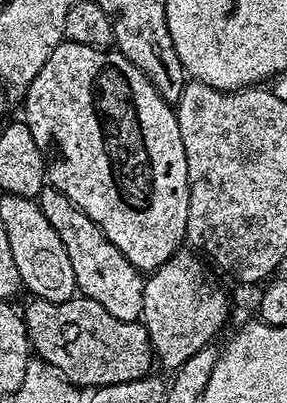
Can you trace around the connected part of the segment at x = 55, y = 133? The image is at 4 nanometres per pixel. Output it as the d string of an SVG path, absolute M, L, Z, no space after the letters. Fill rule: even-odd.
M62 40L55 48L55 52L51 52L51 56L47 56L47 64L43 64L43 68L39 68L39 76L35 76L35 80L31 80L28 90L25 92L23 105L25 105L23 120L31 128L31 136L35 136L35 144L39 144L45 157L48 185L63 192L63 196L67 196L67 200L71 200L71 204L80 208L103 231L107 240L111 240L111 244L115 244L115 248L119 248L119 252L123 252L123 256L127 256L127 260L131 260L133 267L142 272L158 270L163 263L171 260L173 254L182 249L183 243L186 241L189 177L187 176L187 152L183 148L183 136L179 136L177 111L170 103L163 100L163 96L159 96L159 92L155 92L151 80L147 80L147 76L143 76L143 72L139 72L139 68L135 68L135 64L131 64L131 60L124 58L115 48L96 50L87 44Z

